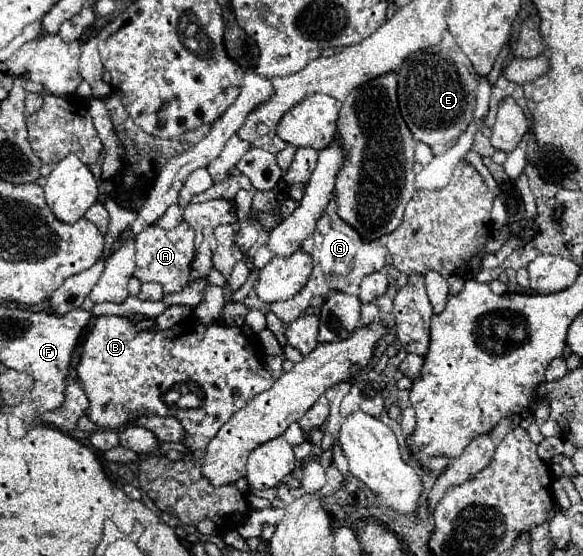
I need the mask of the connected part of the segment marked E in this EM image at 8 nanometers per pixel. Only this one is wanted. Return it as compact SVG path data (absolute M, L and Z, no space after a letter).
M449 32L443 34L441 44L413 52L401 66L401 72L397 72L397 80L401 116L413 138L429 144L429 148L443 150L451 146L473 122L477 74Z

